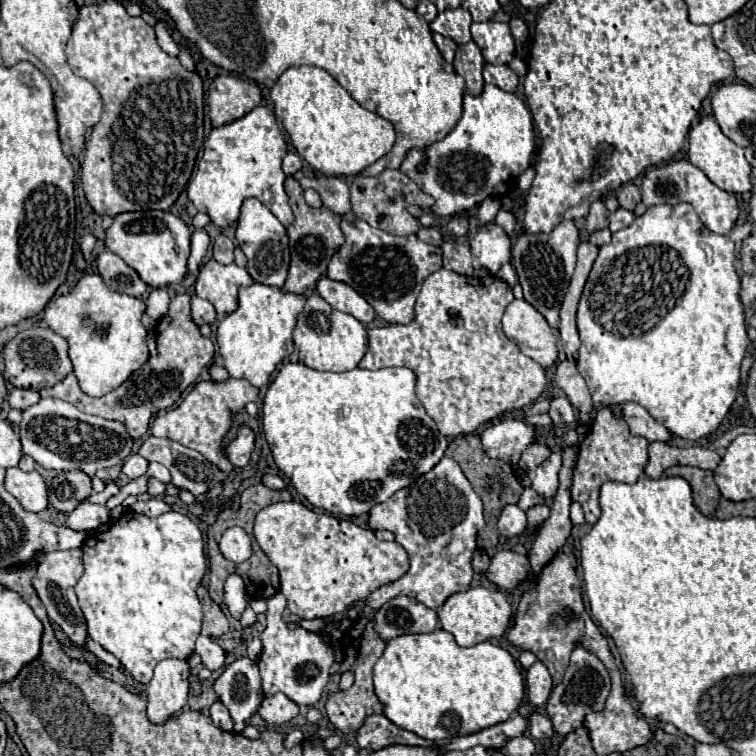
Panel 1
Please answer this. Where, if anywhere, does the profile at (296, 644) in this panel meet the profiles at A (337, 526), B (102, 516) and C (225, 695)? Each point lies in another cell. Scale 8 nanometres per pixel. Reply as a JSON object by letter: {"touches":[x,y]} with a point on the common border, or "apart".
{"A":{"touches":[284,597]},"B":"apart","C":{"touches":[260,678]}}

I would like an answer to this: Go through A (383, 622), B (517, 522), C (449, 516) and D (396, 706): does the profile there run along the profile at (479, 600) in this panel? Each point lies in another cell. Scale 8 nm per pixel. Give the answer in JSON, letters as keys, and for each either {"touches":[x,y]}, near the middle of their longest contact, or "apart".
{"A":{"touches":[437,618]},"B":"apart","C":{"touches":[452,594]},"D":{"touches":[458,643]}}

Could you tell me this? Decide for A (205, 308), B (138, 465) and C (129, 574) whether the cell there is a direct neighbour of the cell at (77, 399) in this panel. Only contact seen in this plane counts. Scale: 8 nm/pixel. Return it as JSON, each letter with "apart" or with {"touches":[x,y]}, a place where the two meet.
{"A":{"touches":[190,313]},"B":"apart","C":"apart"}

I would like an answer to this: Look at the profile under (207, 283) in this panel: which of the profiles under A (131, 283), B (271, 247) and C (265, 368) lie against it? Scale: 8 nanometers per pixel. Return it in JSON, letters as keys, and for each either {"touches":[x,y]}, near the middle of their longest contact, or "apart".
{"A":"apart","B":{"touches":[249,274]},"C":{"touches":[237,299]}}

